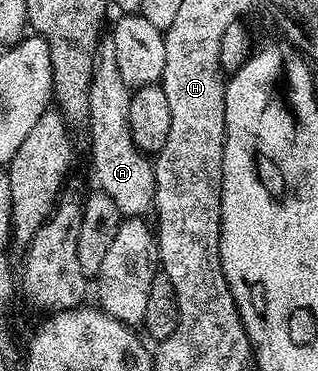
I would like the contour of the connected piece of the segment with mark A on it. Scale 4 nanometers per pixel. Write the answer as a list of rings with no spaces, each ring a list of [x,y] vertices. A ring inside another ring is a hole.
[[[106,41],[98,48],[92,73],[92,85],[88,97],[88,109],[90,118],[90,163],[94,166],[94,179],[97,190],[108,193],[112,201],[116,203],[116,209],[123,217],[146,217],[154,211],[154,165],[153,162],[132,141],[132,133],[128,125],[128,105],[132,89],[120,77],[120,68],[116,66],[116,53],[113,42]]]

